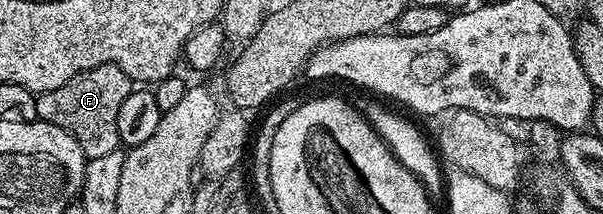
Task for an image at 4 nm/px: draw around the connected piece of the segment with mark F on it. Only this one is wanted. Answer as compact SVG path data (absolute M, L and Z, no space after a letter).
M104 62L93 70L83 70L81 74L74 75L70 80L62 84L62 88L54 88L45 94L36 95L36 117L39 121L49 122L74 136L82 148L85 159L105 156L107 153L114 152L120 145L118 136L118 108L122 108L122 100L130 96L134 88L132 79L122 72L113 62Z

